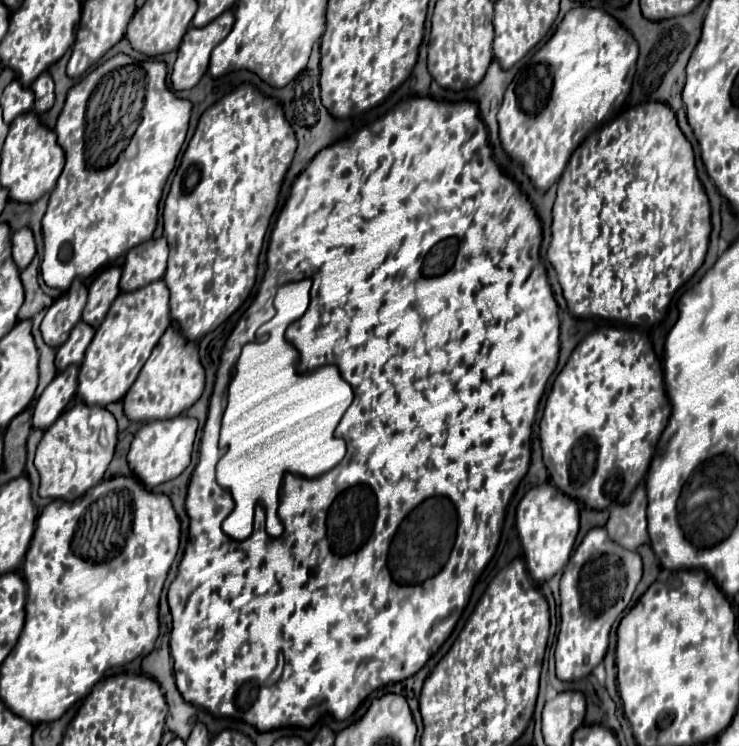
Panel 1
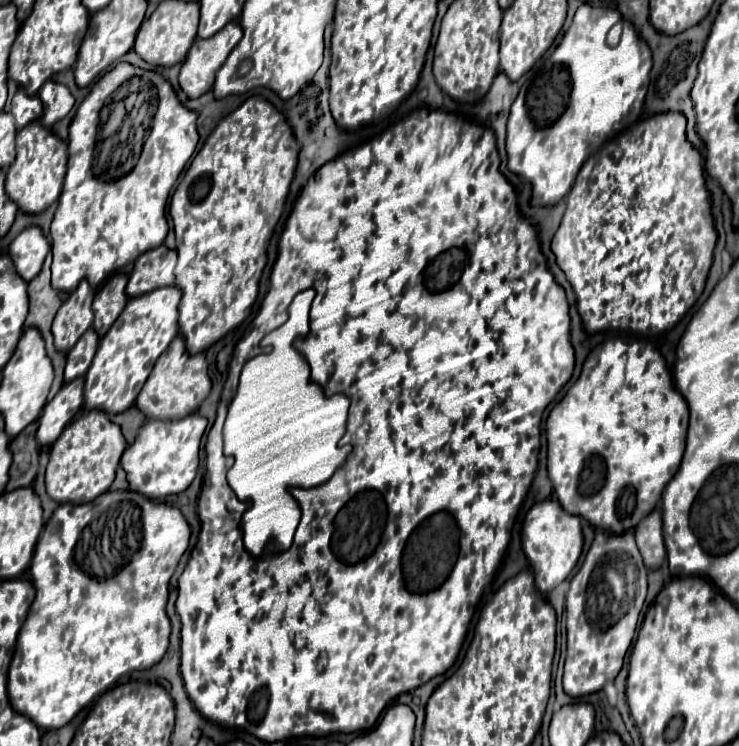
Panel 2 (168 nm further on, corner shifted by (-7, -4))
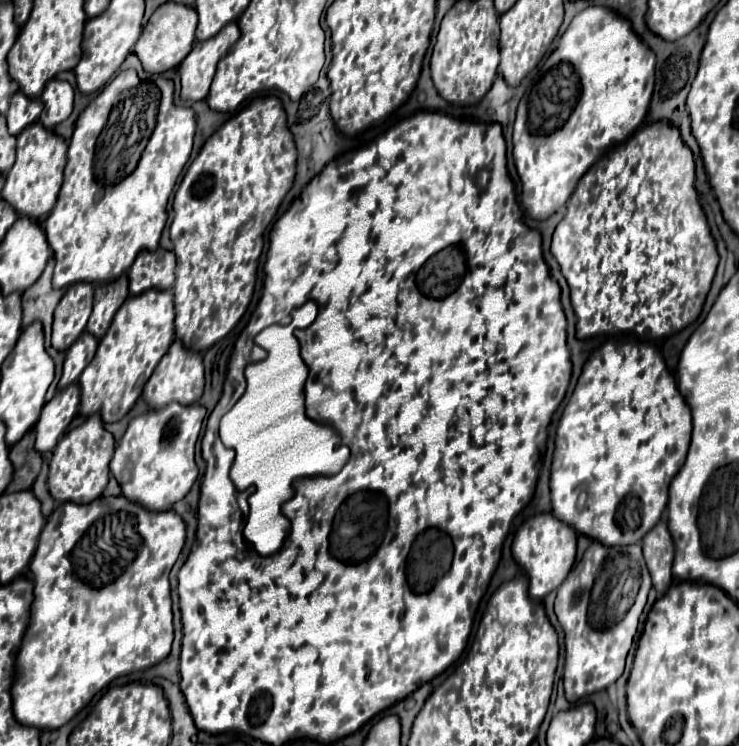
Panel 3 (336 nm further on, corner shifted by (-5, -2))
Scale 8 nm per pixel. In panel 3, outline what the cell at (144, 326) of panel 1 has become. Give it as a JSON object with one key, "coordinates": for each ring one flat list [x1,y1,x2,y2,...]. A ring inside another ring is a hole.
{"coordinates":[[147,290,139,296,129,296,127,302,123,302,111,328,101,338,95,358,79,378,79,410,83,416,99,414,103,422,119,422,133,408,145,382,173,342,173,318,175,308,171,290]]}

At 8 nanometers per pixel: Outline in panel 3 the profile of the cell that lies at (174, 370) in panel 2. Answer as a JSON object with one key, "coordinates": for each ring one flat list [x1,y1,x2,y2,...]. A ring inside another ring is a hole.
{"coordinates":[[175,340,169,348,169,352,163,356,163,362,155,368,155,374,149,378,143,398,151,408,167,406,167,402,183,402,183,404,195,404,205,386,205,374,203,374,203,356,199,352,187,350,179,340]]}

